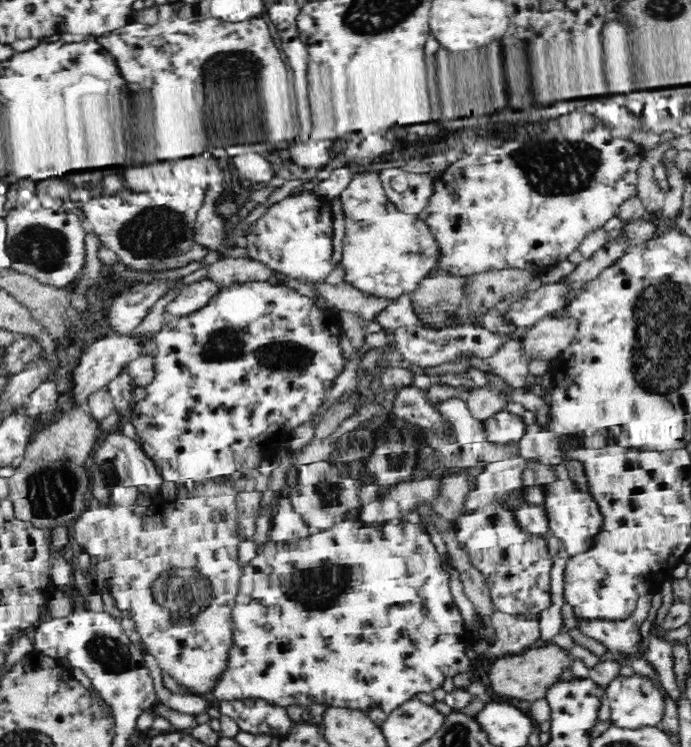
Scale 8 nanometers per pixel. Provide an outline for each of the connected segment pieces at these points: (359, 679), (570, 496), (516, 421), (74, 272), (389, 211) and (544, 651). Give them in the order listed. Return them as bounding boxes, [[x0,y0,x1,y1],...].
[[214,511,479,727],[544,479,605,557],[484,410,528,444],[6,206,87,288],[340,171,439,299],[488,642,574,702]]

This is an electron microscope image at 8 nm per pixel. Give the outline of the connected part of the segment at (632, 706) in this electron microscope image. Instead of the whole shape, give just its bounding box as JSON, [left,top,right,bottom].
[604,675,664,729]

